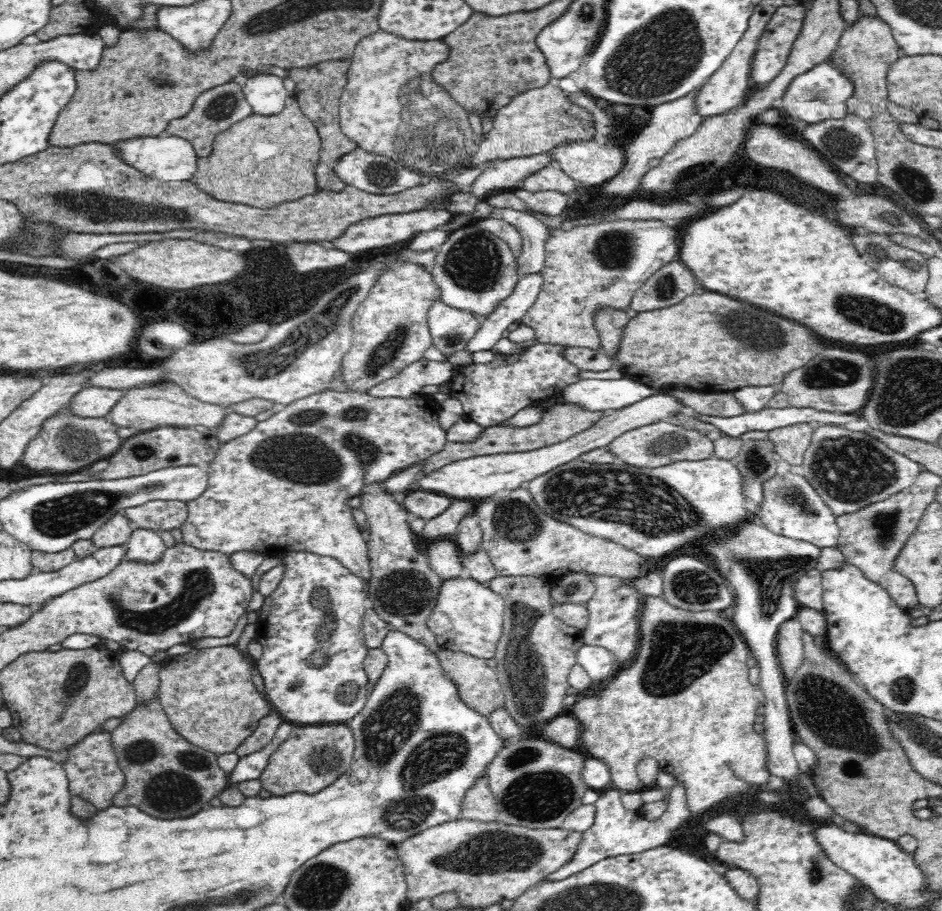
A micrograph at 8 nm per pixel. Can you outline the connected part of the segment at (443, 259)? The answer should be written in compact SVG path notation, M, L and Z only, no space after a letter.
M472 223L449 232L446 242L438 247L430 271L442 291L441 299L448 306L486 317L506 296L512 294L520 277L508 243Z

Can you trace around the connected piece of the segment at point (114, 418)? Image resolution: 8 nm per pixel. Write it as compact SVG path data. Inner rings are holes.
M170 381L146 385L142 388L127 389L125 395L107 414L112 424L130 426L136 430L151 431L158 427L195 427L206 426L214 430L228 413L229 409L215 404L205 403L186 394L176 383Z

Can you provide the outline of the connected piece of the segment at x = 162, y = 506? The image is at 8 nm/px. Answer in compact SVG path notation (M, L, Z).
M152 500L134 508L126 508L124 515L136 526L159 531L180 529L188 518L187 504Z

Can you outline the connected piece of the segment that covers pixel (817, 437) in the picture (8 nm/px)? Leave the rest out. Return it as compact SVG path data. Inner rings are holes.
M836 426L819 427L803 456L803 477L838 518L860 512L870 504L888 500L914 484L922 470L920 463L894 452L866 432L852 432Z

